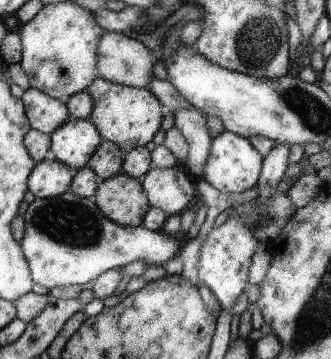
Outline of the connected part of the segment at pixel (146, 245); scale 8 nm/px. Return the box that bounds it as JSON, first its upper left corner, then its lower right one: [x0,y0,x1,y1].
[23,191,188,290]

